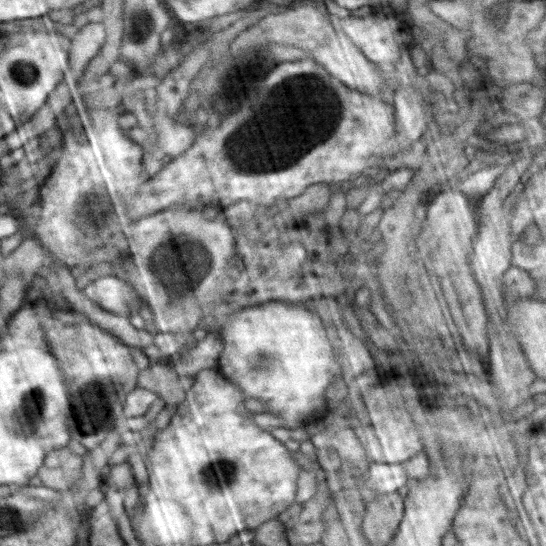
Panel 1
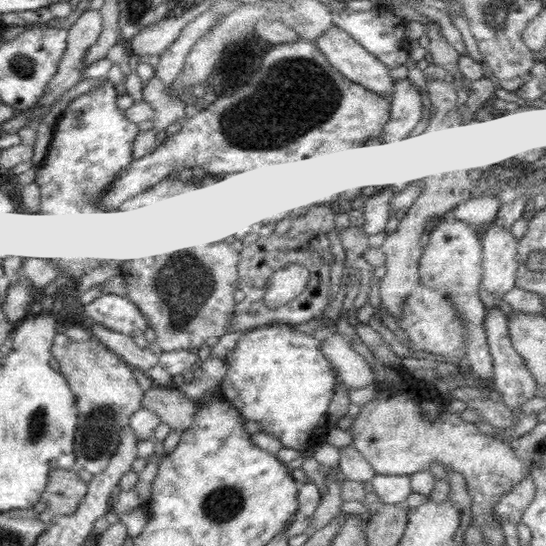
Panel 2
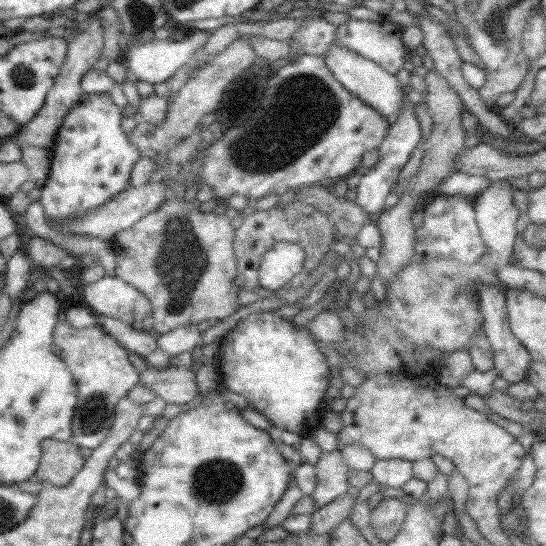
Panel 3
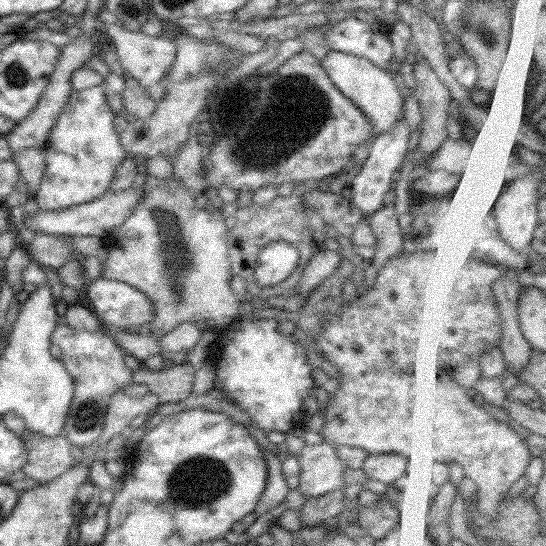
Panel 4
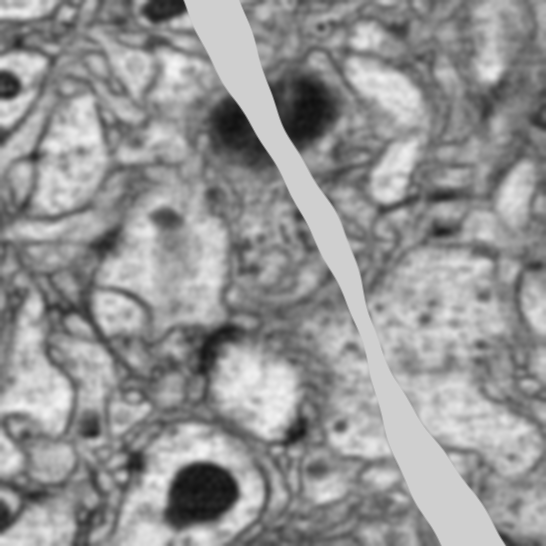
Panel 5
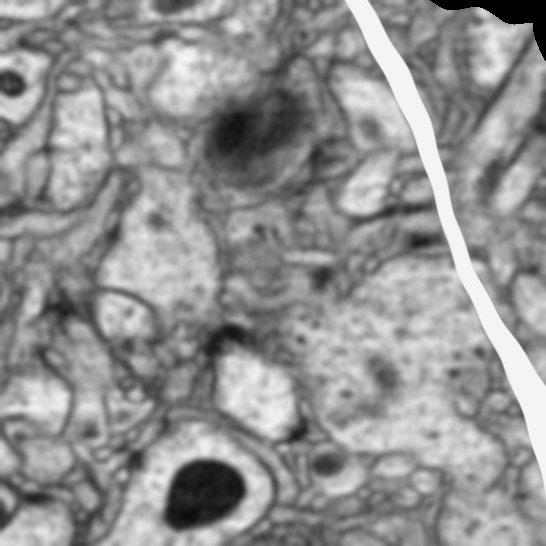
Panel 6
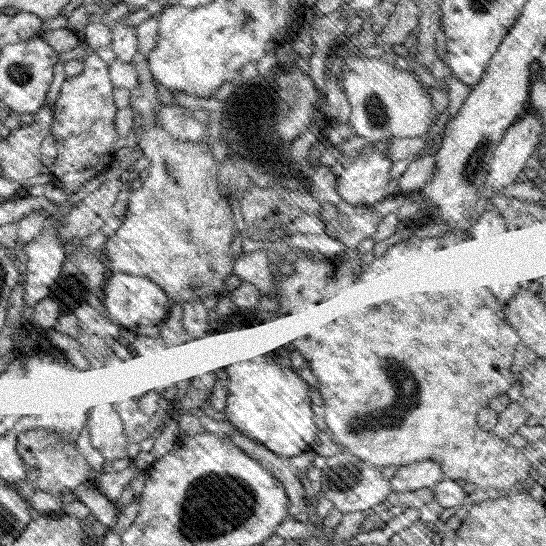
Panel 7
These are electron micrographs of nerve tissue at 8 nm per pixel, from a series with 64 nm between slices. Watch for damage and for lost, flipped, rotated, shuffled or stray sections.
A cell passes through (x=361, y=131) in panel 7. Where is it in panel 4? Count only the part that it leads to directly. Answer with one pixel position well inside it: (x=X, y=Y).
(x=373, y=91)

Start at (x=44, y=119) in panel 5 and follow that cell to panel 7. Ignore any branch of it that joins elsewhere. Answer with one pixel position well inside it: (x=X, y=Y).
(x=19, y=155)

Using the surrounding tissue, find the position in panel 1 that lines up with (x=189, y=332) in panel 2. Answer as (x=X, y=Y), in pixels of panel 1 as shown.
(x=186, y=312)

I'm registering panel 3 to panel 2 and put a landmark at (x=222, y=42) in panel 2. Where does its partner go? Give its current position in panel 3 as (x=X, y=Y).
(x=226, y=69)

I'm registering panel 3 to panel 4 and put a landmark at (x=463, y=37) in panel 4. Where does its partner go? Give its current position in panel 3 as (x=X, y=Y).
(x=472, y=39)

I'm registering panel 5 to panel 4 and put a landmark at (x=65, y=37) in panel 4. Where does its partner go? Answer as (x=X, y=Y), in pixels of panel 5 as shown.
(x=57, y=45)

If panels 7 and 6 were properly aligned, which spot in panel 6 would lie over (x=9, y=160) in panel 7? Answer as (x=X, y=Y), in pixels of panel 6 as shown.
(x=5, y=173)

